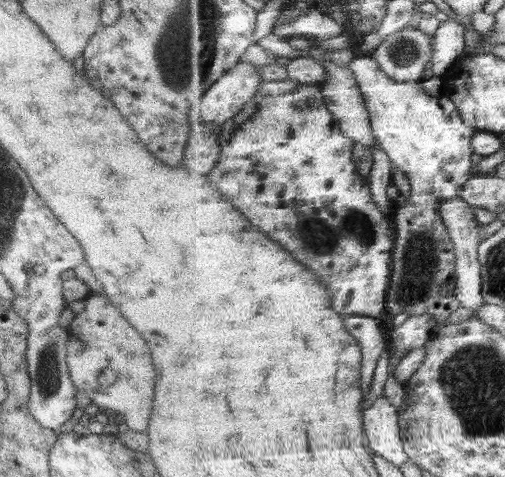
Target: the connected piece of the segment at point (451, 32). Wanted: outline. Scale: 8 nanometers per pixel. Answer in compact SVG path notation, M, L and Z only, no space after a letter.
M458 18L441 21L433 38L432 72L444 77L447 70L461 62L466 52L466 26Z

